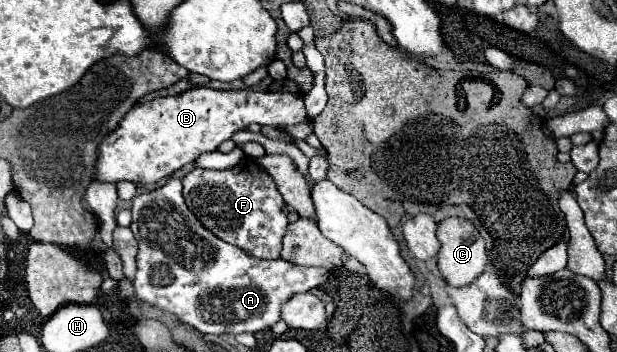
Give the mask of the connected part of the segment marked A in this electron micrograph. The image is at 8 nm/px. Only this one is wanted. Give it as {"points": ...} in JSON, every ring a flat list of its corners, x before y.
{"points":[[171,176,167,184,157,190,143,192,133,198,133,222,131,230,139,240,139,260,137,276,133,280,135,298,143,300,155,308,175,314,181,322,197,328,201,334,255,334,259,330,271,328,281,320,281,306,299,292,309,292,311,288,327,280,325,268,305,268,289,260,259,260,247,250,227,244,209,232,197,216,187,208,181,194,181,178]]}

